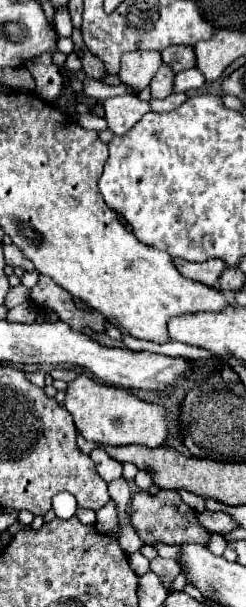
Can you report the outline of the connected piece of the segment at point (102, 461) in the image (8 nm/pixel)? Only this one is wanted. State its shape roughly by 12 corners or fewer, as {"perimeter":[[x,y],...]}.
{"perimeter":[[104,449],[90,453],[104,481],[122,477],[122,463]]}

